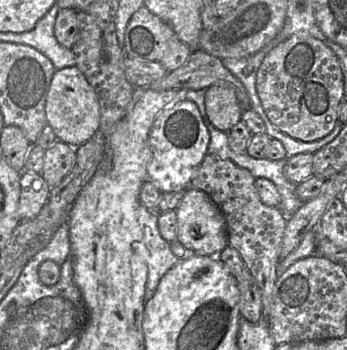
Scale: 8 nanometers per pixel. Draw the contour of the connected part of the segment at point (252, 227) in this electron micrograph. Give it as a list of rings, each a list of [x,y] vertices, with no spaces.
[[[207,154],[191,180],[190,187],[204,191],[223,213],[226,220],[228,245],[239,252],[255,279],[262,296],[262,318],[267,321],[273,301],[274,286],[278,278],[277,267],[288,220],[278,207],[263,204],[256,190],[255,181],[256,178],[249,170],[239,167],[230,160],[222,159],[218,155]]]

